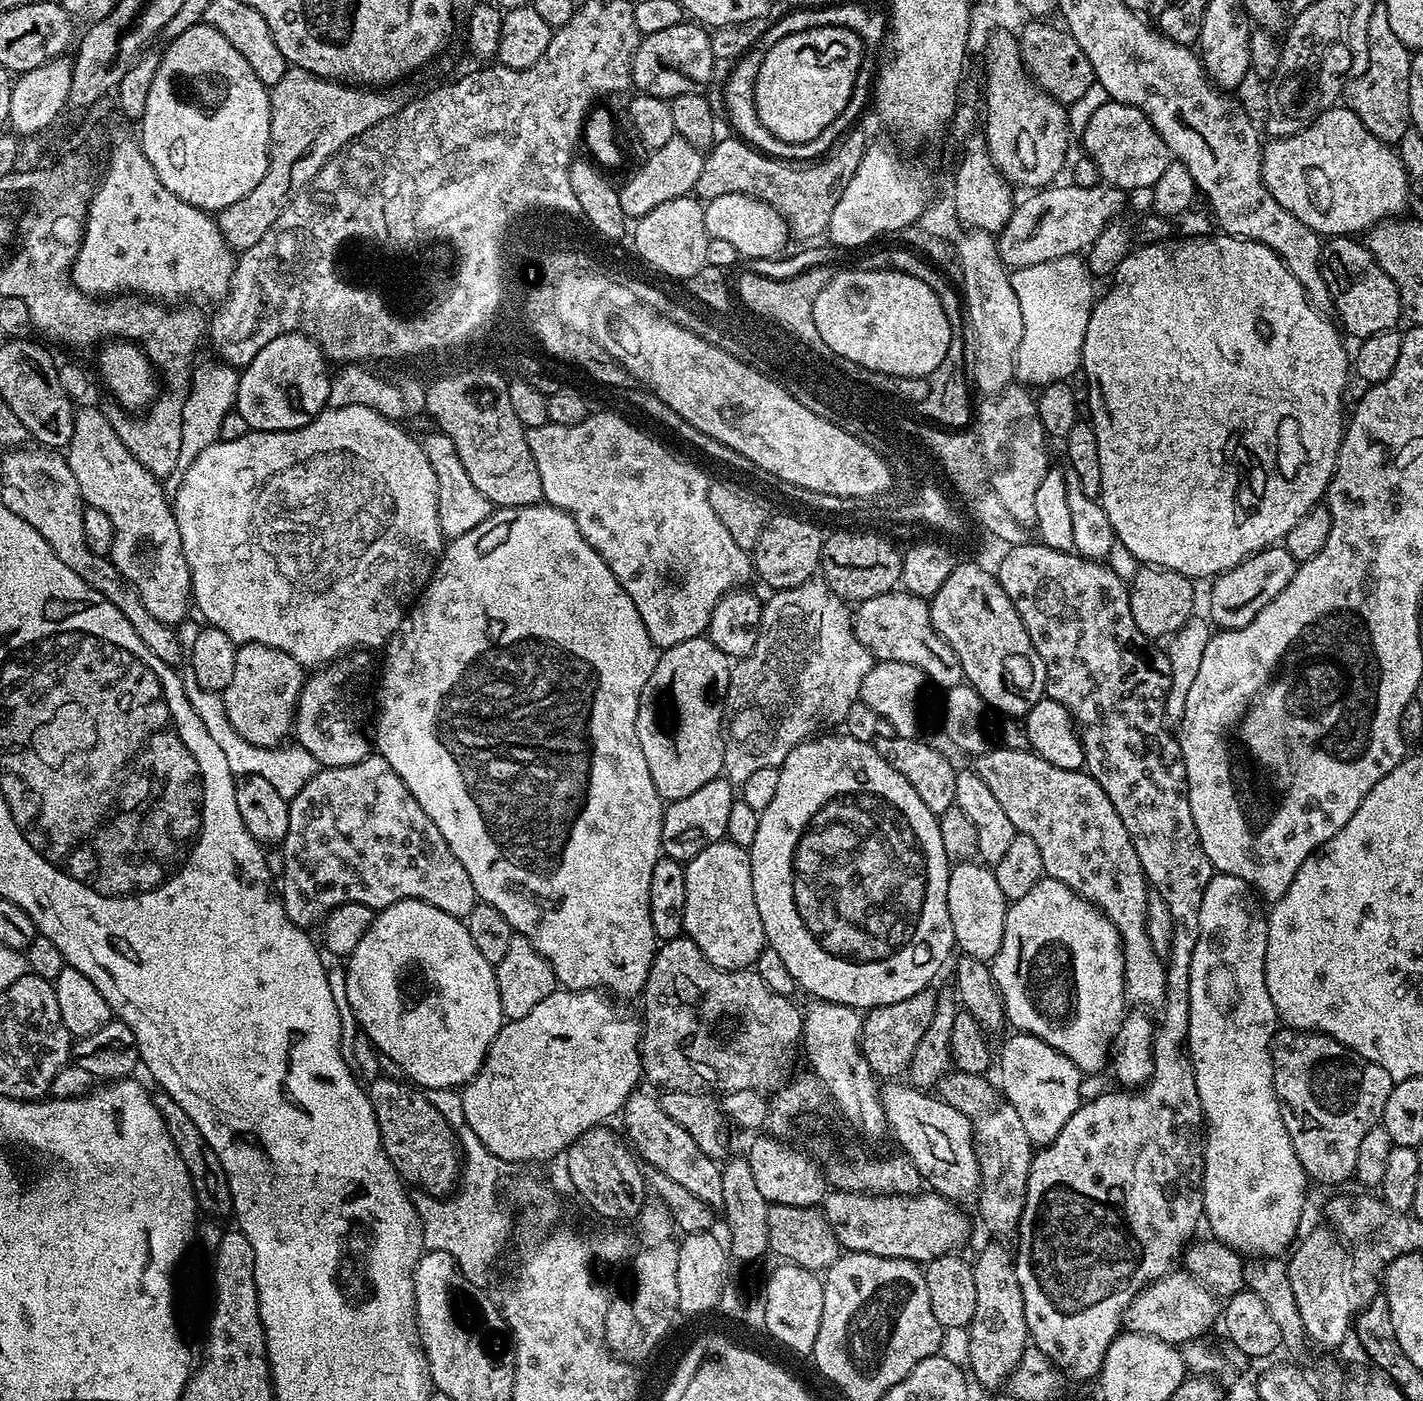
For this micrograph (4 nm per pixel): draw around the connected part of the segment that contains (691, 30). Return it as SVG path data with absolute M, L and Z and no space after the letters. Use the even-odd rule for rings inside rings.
M685 22L658 30L658 34L645 36L637 43L632 59L632 84L637 93L671 101L682 92L703 89L703 84L711 82L712 67L717 64L710 50L709 29L696 22Z

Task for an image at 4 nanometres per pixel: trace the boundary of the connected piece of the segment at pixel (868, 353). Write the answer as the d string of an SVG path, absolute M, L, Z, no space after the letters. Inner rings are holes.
M858 268L857 272L833 274L814 301L814 324L822 342L826 342L834 354L884 375L926 378L938 370L942 358L946 358L946 350L950 350L950 322L946 322L946 310L942 310L938 294L934 294L922 278L914 278L897 269Z

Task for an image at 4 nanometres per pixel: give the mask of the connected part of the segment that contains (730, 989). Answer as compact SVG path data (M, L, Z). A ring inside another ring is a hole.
M681 938L678 940L665 940L657 947L656 956L652 959L648 981L642 993L644 1000L644 1016L642 1015L642 1076L645 1081L652 1084L661 1084L661 1089L669 1092L695 1092L708 1088L717 1088L720 1094L727 1094L736 1091L760 1090L764 1083L771 1081L776 1073L772 1071L772 1048L787 1048L789 1052L797 1047L796 1039L804 1032L804 1017L801 1009L792 1005L793 1001L782 994L774 994L766 982L755 970L733 970L730 968L719 968L714 966L698 950L694 941Z

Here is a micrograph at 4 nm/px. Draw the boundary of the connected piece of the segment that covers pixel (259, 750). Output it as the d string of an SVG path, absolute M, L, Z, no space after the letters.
M190 674L183 677L183 682L184 693L194 714L198 714L198 718L202 718L202 726L206 726L210 738L214 738L214 743L222 749L222 755L226 758L226 766L230 766L233 777L257 776L258 778L266 778L266 782L270 782L270 786L274 786L274 790L278 790L278 794L282 794L282 798L290 801L298 794L298 790L302 790L302 786L306 786L306 782L310 782L310 778L314 778L314 774L320 771L322 766L316 761L314 754L310 754L299 746L263 748L246 742L234 730L234 726L230 726L230 718L226 718L224 697L221 693L202 690L202 686L198 686L198 678L194 678Z

